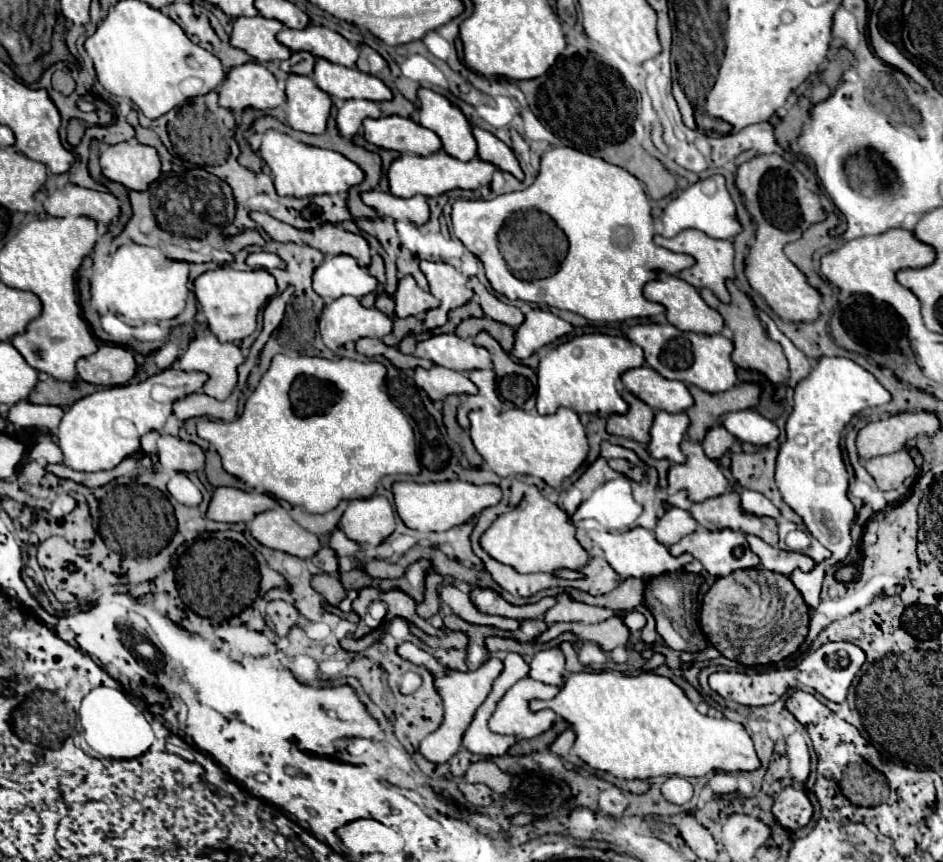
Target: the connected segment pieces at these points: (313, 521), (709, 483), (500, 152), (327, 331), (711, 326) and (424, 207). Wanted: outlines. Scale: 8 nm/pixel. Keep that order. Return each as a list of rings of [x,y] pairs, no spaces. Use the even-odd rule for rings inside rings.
[[[337,506],[335,510],[331,510],[331,512],[327,512],[327,514],[309,514],[309,512],[305,512],[305,510],[295,508],[295,510],[291,512],[291,516],[293,516],[293,520],[295,520],[297,524],[301,524],[305,530],[317,534],[319,538],[325,538],[325,536],[329,536],[335,528],[339,528],[339,520],[341,520],[341,516],[343,516],[343,508]]]
[[[683,440],[681,444],[683,454],[687,456],[685,464],[677,464],[669,470],[669,494],[675,494],[679,490],[689,492],[691,502],[703,502],[707,498],[719,496],[727,490],[729,482],[723,476],[721,468],[715,460],[709,460],[703,454],[703,448],[699,442]]]
[[[473,128],[473,136],[477,140],[479,158],[481,160],[495,164],[499,170],[511,172],[517,180],[525,178],[525,174],[523,174],[515,154],[513,154],[513,150],[505,142],[501,142],[497,136],[493,136],[491,132],[487,132],[483,128]]]
[[[341,296],[337,300],[333,300],[329,306],[323,308],[321,314],[321,336],[323,342],[329,350],[337,350],[337,346],[343,346],[347,342],[357,342],[359,338],[383,338],[391,332],[393,322],[377,308],[365,308],[361,306],[361,302],[353,296]]]
[[[663,274],[661,278],[657,280],[651,280],[647,282],[645,286],[645,298],[651,300],[651,302],[659,302],[667,308],[667,320],[683,330],[683,332],[695,332],[695,334],[719,334],[721,328],[723,328],[723,318],[717,310],[709,308],[703,298],[699,296],[697,288],[693,288],[691,284],[687,284],[685,280],[677,278],[677,276],[671,276],[671,274]]]
[[[371,190],[371,192],[365,192],[361,198],[367,206],[377,210],[381,216],[389,216],[393,220],[411,222],[415,226],[421,226],[429,220],[427,196],[421,196],[421,194],[413,198],[399,198],[389,192]]]

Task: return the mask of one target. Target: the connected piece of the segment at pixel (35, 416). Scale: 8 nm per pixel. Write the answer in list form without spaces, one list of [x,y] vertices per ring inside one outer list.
[[[17,402],[15,406],[11,406],[7,418],[21,428],[37,426],[55,430],[63,418],[63,410],[59,406],[37,406],[31,402]]]

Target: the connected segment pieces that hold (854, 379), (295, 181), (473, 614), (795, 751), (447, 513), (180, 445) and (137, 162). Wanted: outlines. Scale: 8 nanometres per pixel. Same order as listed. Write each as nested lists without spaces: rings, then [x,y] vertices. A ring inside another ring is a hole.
[[[823,356],[819,362],[813,364],[813,370],[807,378],[803,378],[797,388],[795,388],[795,406],[793,412],[787,420],[787,442],[779,446],[779,458],[777,458],[777,472],[775,472],[775,482],[777,488],[783,496],[783,500],[801,516],[805,528],[809,530],[809,534],[813,538],[817,538],[825,548],[831,550],[831,558],[819,562],[811,572],[801,572],[795,570],[789,578],[795,584],[795,588],[801,592],[801,596],[805,598],[807,606],[817,608],[819,604],[819,594],[821,594],[821,584],[825,578],[825,568],[839,564],[847,558],[849,550],[851,550],[851,524],[855,522],[855,506],[853,502],[847,498],[847,488],[849,488],[849,472],[847,466],[843,462],[843,454],[841,454],[841,432],[843,428],[849,424],[849,420],[861,412],[863,408],[869,406],[881,406],[891,402],[891,394],[875,380],[875,376],[871,372],[867,372],[865,368],[861,368],[859,364],[855,364],[849,358],[829,358]]]
[[[265,132],[259,152],[271,170],[273,184],[279,196],[307,198],[321,194],[347,194],[351,186],[357,186],[365,180],[363,170],[343,154],[301,144],[281,132]]]
[[[443,586],[441,588],[441,600],[453,610],[453,614],[461,616],[463,620],[471,622],[471,624],[483,624],[483,626],[495,626],[501,630],[517,630],[519,622],[511,620],[511,618],[503,618],[503,616],[491,616],[491,614],[483,614],[479,612],[467,594],[463,594],[461,590],[453,588],[453,586]]]
[[[793,732],[787,738],[787,756],[791,762],[791,774],[795,780],[805,782],[811,772],[811,758],[809,758],[809,748],[805,738],[799,732]]]
[[[449,480],[449,482],[395,482],[393,484],[393,496],[397,514],[401,520],[415,530],[423,532],[445,532],[453,526],[465,524],[467,520],[473,520],[483,508],[495,506],[501,500],[501,488],[497,484],[471,484],[461,480]]]
[[[163,434],[157,442],[157,454],[161,466],[175,472],[197,472],[205,464],[205,454],[197,444],[175,436]]]
[[[139,142],[107,146],[99,158],[103,174],[129,190],[147,190],[161,174],[161,160],[155,148]]]

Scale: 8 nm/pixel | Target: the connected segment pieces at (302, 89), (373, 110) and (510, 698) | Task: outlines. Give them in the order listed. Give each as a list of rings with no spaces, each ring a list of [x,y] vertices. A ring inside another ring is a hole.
[[[291,74],[287,80],[287,122],[291,128],[323,134],[331,112],[331,96],[323,92],[309,76]]]
[[[345,100],[337,114],[337,126],[341,136],[355,136],[365,118],[379,118],[381,110],[371,100]]]
[[[521,678],[519,682],[515,682],[507,694],[501,698],[501,702],[497,704],[491,720],[489,720],[489,728],[491,732],[497,732],[497,734],[507,734],[507,736],[515,736],[515,738],[535,738],[543,732],[547,732],[553,724],[555,724],[555,718],[557,714],[551,712],[551,710],[539,710],[539,712],[531,712],[529,710],[529,700],[533,698],[541,698],[541,700],[549,700],[553,698],[555,694],[559,692],[557,686],[547,686],[547,684],[541,684],[533,678]]]

